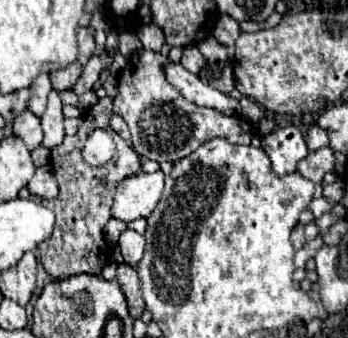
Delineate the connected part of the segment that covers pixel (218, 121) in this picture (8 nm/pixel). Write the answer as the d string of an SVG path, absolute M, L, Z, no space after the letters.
M141 49L129 57L125 71L119 75L119 93L113 101L113 113L121 115L131 131L133 149L147 159L153 161L171 161L177 163L179 159L191 155L201 143L221 137L229 143L249 145L253 135L253 125L247 119L239 119L233 115L219 113L217 109L199 107L187 101L175 87L171 87L165 79L163 65L169 59L155 51Z

